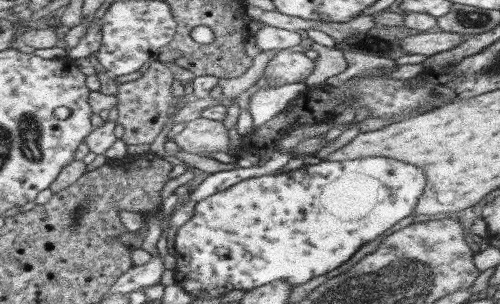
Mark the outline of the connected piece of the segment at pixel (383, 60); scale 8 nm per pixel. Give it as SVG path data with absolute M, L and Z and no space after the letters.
M343 51L343 56L347 61L347 70L339 75L333 75L329 77L325 84L333 87L339 87L345 83L351 77L355 75L361 75L366 70L386 67L392 68L399 66L395 60L381 56L380 54L362 53L360 51Z

